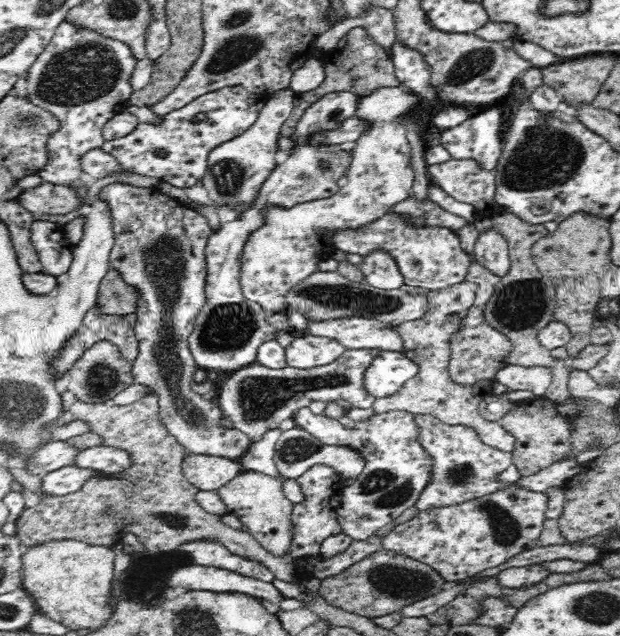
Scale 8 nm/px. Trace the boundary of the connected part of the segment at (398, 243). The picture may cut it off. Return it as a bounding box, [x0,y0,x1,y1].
[330,214,472,293]

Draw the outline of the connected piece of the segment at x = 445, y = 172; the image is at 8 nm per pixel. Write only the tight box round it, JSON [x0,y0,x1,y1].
[427,160,504,217]

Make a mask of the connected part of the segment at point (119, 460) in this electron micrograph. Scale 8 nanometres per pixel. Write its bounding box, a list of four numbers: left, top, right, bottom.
[74,445,132,474]

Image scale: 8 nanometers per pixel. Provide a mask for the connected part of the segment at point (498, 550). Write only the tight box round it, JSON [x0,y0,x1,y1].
[382,483,548,585]

